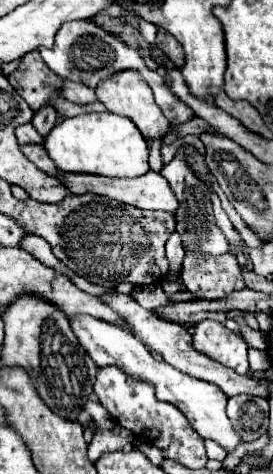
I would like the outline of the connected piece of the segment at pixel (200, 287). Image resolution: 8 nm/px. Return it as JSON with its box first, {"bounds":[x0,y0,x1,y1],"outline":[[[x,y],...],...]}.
{"bounds":[180,252,246,300],"outline":[[[188,252],[182,264],[180,280],[196,298],[208,300],[216,300],[224,294],[246,288],[234,254],[208,256],[200,252]]]}

